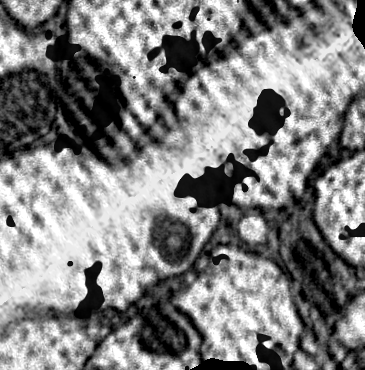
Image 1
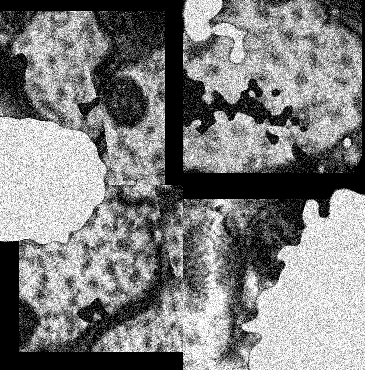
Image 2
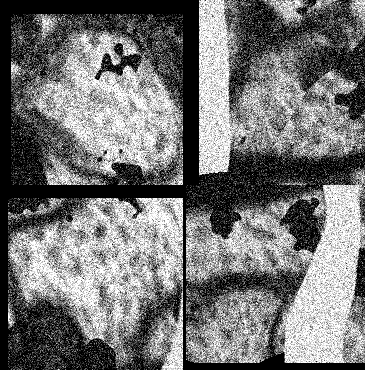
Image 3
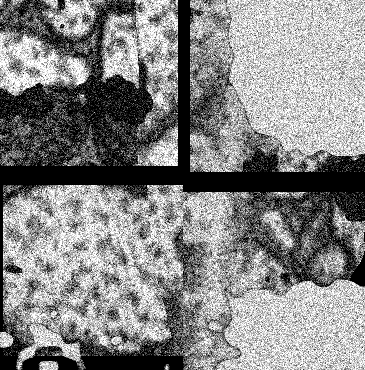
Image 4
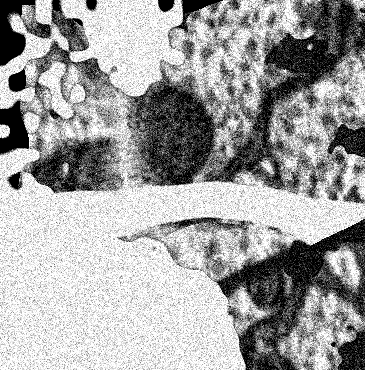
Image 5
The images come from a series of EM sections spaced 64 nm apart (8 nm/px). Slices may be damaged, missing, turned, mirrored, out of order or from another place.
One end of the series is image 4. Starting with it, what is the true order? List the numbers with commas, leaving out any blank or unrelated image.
4, 2, 5, 3, 1

